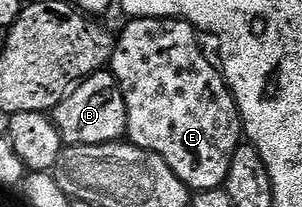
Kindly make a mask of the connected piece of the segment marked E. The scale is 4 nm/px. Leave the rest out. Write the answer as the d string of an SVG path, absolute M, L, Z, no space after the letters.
M134 17L127 22L125 27L116 37L116 46L112 52L110 71L116 76L116 81L120 84L120 90L124 93L126 107L128 108L128 132L127 140L133 145L148 149L152 153L157 153L167 165L172 167L174 175L182 179L182 183L192 191L203 191L206 189L219 189L228 180L230 163L234 159L237 147L242 144L242 122L240 120L240 108L236 105L236 100L228 87L224 74L218 68L217 62L212 61L204 54L204 49L200 46L201 34L196 26L188 21L173 19L170 17Z

